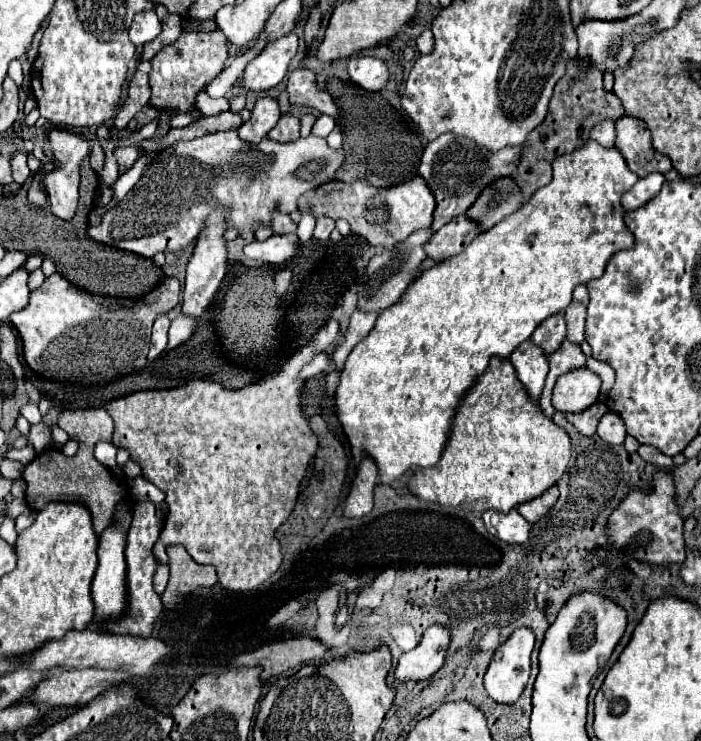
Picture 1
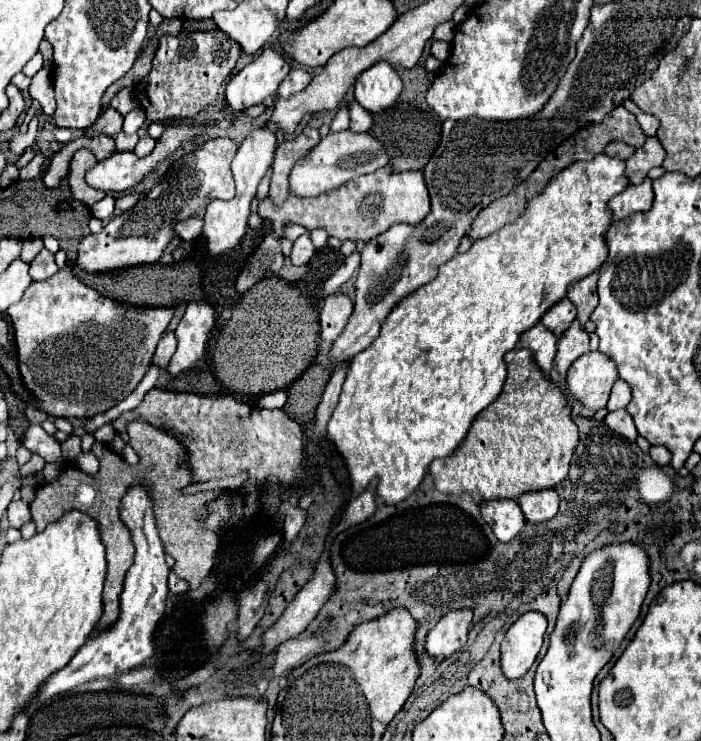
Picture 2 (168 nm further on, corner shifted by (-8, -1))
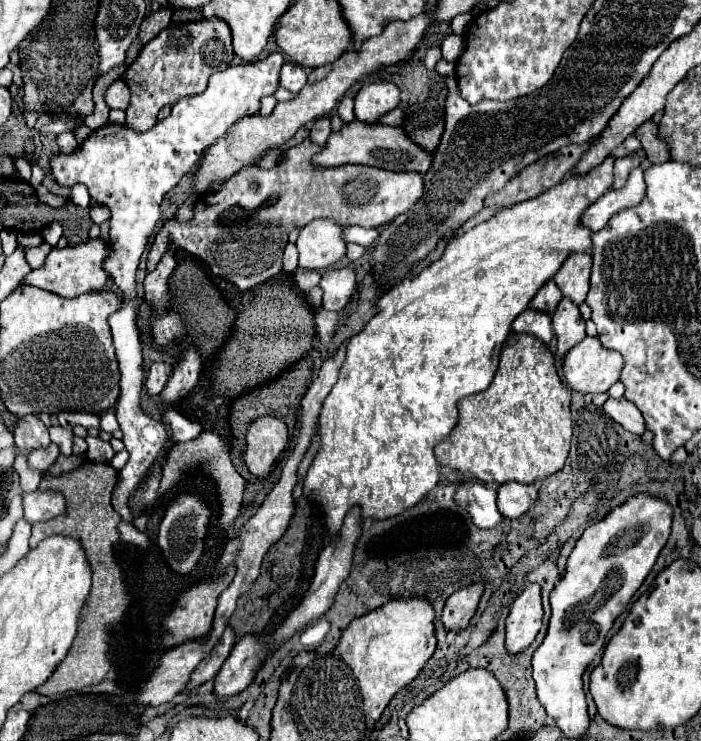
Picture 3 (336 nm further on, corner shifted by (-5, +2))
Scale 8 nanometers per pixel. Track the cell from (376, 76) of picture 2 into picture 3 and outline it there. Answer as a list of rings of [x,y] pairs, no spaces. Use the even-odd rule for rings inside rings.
[[[390,81],[366,83],[356,95],[356,119],[362,123],[378,123],[378,119],[396,109],[400,103],[400,89]]]

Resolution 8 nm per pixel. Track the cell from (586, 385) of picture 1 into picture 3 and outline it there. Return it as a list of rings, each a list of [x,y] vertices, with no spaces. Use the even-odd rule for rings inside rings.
[[[584,337],[564,355],[568,385],[580,393],[606,393],[620,377],[622,357],[600,345],[598,337]]]

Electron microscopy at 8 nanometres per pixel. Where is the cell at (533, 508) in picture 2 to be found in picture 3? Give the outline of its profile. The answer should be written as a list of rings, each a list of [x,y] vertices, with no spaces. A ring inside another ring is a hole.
[[[506,481],[498,487],[498,509],[502,517],[506,519],[518,519],[524,515],[530,507],[536,505],[538,489],[534,483],[518,483],[518,481]]]

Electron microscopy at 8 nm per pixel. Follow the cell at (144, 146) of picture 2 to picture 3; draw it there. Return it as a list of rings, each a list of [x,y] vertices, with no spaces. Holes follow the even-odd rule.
[[[212,17],[190,23],[172,23],[176,35],[160,35],[146,43],[126,73],[120,77],[130,89],[128,127],[148,131],[156,123],[156,115],[164,105],[174,105],[182,97],[200,93],[214,71],[224,71],[234,57],[232,35],[228,23]]]

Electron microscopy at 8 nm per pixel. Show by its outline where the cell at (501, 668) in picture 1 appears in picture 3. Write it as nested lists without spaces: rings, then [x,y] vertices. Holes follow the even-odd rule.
[[[530,583],[512,603],[510,615],[506,617],[506,649],[510,653],[520,653],[524,651],[538,635],[542,625],[542,601],[540,601],[540,585]]]

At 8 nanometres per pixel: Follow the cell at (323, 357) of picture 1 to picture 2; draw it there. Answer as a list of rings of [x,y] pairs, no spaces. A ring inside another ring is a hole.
[[[275,391],[269,394],[265,394],[265,396],[262,396],[257,403],[257,406],[269,409],[283,408],[287,402],[287,398],[287,391]]]

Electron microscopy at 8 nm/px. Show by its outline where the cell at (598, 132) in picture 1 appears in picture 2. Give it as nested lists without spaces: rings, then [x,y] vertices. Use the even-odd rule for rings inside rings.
[[[611,142],[605,148],[607,156],[615,156],[615,158],[621,158],[621,160],[627,160],[633,152],[635,152],[635,148],[631,148],[629,144],[623,144],[623,142]]]

